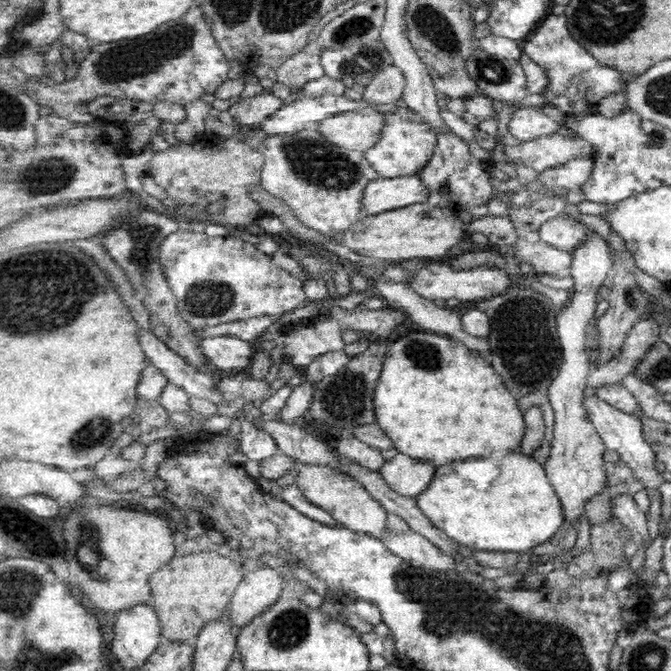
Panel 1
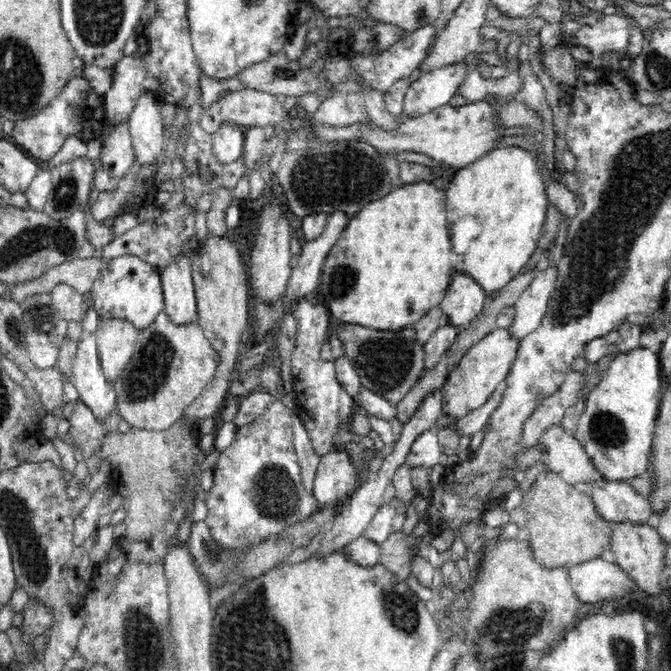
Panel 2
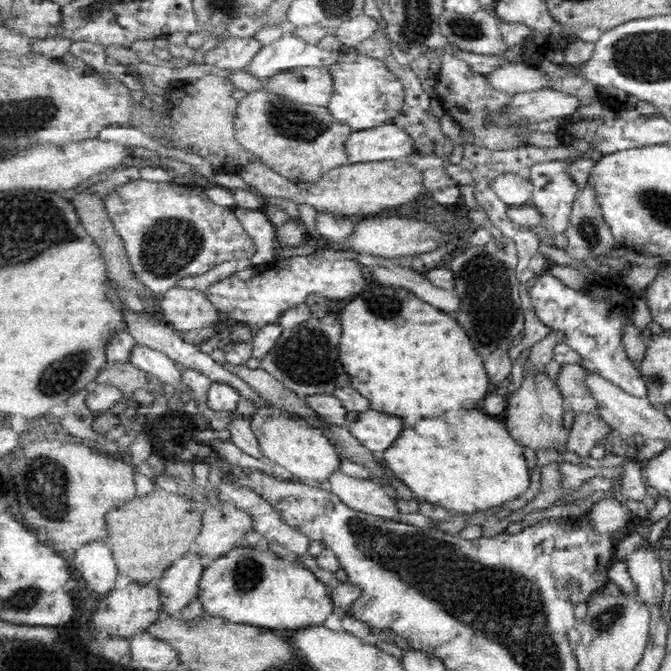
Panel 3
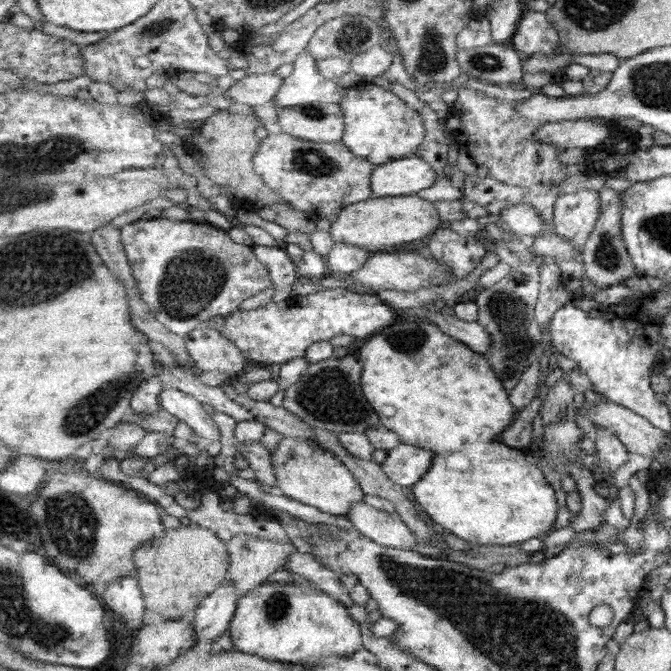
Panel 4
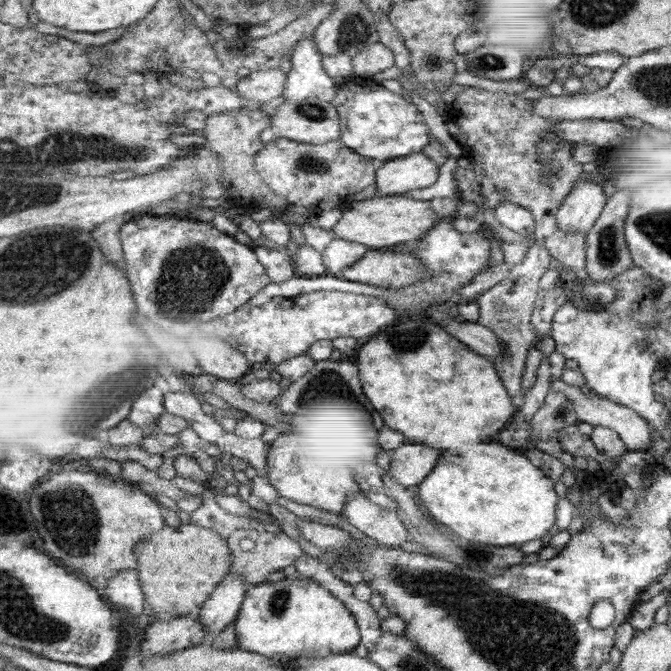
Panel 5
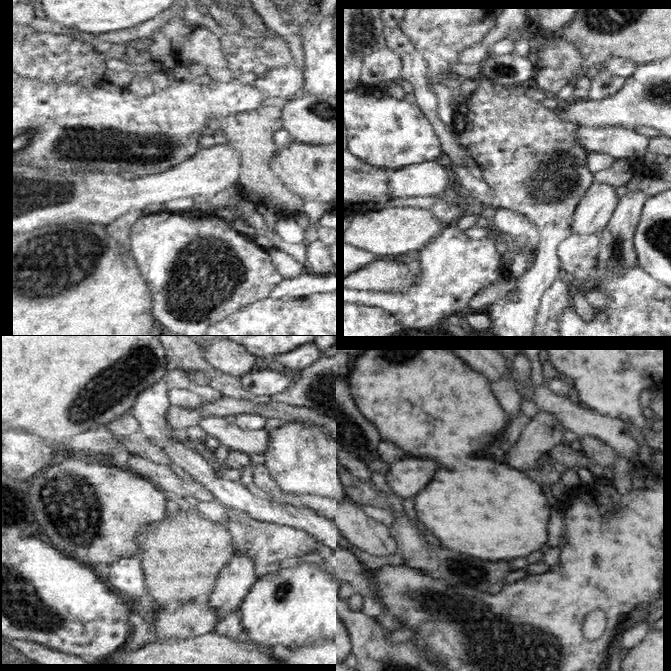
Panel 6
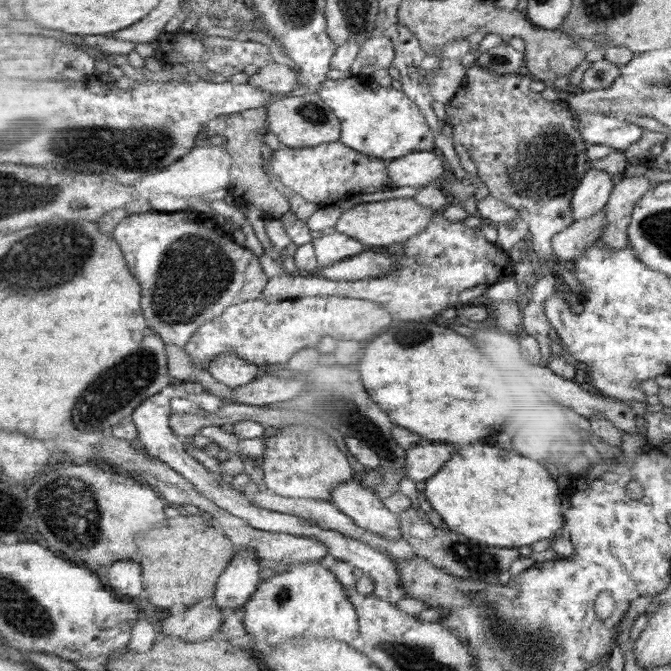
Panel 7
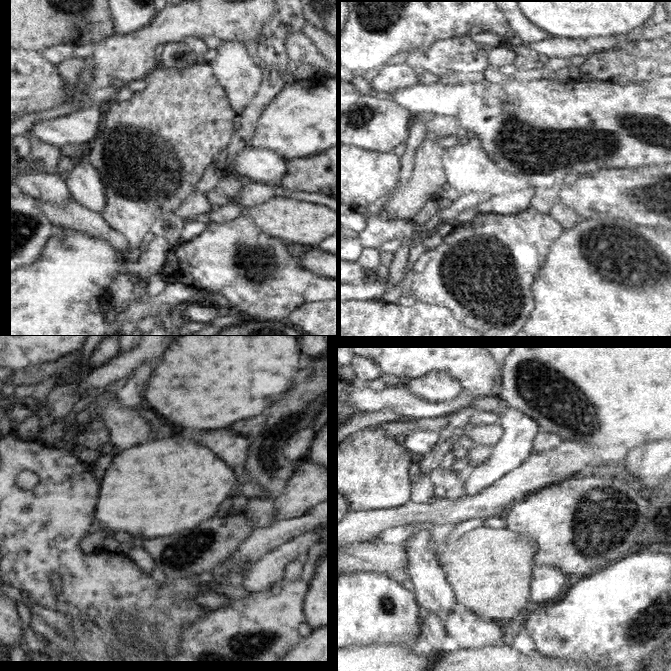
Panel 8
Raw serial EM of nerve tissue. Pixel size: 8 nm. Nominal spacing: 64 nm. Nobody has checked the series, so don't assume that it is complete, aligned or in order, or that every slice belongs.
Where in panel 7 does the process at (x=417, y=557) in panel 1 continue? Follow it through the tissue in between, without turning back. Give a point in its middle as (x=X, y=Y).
(x=366, y=508)

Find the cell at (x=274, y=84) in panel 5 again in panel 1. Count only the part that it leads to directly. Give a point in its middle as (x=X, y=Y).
(x=252, y=112)

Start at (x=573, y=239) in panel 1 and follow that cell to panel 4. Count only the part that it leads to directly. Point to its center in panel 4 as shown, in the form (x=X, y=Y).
(x=524, y=220)

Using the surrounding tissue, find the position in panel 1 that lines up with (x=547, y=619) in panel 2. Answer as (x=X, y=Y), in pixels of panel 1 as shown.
(x=98, y=577)

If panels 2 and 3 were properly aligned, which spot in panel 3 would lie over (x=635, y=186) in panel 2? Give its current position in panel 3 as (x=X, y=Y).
(x=489, y=599)

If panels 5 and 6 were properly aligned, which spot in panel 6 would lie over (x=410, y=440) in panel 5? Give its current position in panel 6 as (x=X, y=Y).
(x=402, y=454)

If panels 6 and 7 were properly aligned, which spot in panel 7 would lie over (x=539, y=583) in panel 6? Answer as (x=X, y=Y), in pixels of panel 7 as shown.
(x=547, y=569)

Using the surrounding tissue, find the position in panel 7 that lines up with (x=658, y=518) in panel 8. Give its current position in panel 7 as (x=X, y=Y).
(x=14, y=506)

